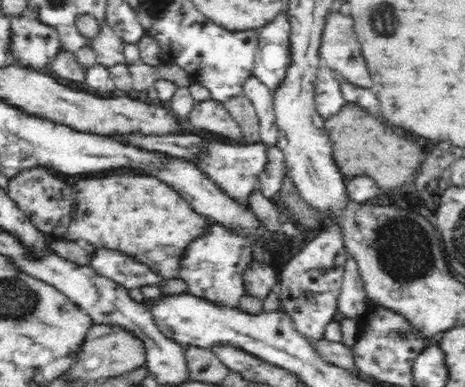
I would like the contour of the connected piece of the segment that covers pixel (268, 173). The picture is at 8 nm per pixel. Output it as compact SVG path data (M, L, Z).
M276 144L266 145L266 149L267 163L258 177L256 186L261 190L263 196L269 200L275 200L275 196L277 196L280 189L280 182L288 172L284 163L283 151Z

